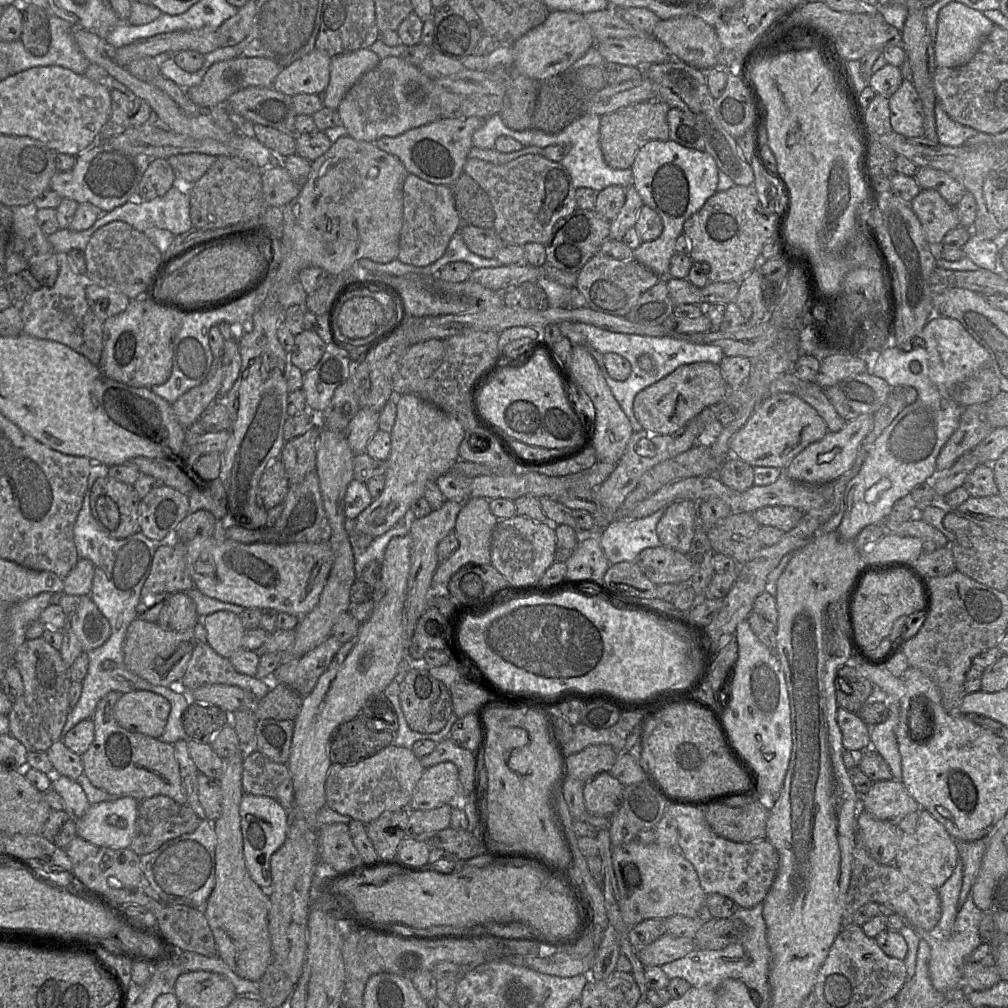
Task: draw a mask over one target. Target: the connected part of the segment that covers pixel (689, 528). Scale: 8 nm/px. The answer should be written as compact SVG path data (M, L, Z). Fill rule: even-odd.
M678 500L665 507L656 532L661 545L688 554L698 521L698 503Z

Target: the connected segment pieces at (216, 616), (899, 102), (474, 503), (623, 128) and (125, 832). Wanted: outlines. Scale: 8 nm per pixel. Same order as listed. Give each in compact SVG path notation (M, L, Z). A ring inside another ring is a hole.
M218 611L201 618L207 632L207 644L220 656L229 659L242 648L242 639L247 630L238 615Z
M904 79L889 98L889 109L892 131L907 138L923 136L922 101L910 79Z
M471 497L463 503L457 516L454 531L459 541L458 548L450 557L438 565L432 583L436 586L436 594L446 594L446 587L450 578L465 564L491 563L491 538L499 519L491 512L489 500L481 497Z
M648 100L601 116L600 146L605 162L614 169L631 168L637 152L648 141L669 140L669 109L670 107L662 101Z
M132 797L90 805L85 815L75 821L76 834L100 847L129 848L135 835L138 805L139 801Z

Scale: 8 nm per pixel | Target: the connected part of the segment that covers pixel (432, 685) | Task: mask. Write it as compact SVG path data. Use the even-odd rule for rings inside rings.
M424 660L411 661L410 670L399 684L399 700L411 730L421 734L441 731L452 714L452 699L447 687L429 673Z

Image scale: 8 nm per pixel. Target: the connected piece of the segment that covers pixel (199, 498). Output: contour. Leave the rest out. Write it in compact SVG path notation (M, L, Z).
M221 477L195 488L188 495L189 511L193 514L199 510L210 512L216 520L221 520L228 513L227 492Z

